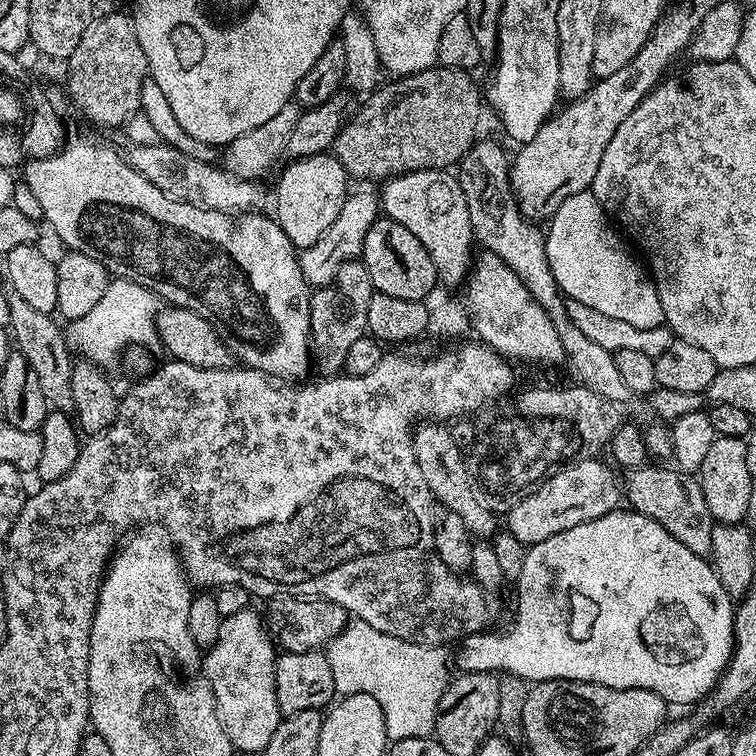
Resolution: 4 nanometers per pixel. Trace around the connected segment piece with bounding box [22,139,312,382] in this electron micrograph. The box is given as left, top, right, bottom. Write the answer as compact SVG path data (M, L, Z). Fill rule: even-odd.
M69 139L54 155L45 156L43 160L29 160L23 165L22 180L30 186L34 196L38 198L39 205L42 206L44 215L43 223L52 227L52 232L65 245L70 252L81 252L108 269L113 277L121 280L133 280L138 282L143 288L149 288L156 293L161 301L172 306L183 306L194 310L194 314L202 314L206 322L214 326L214 330L222 338L222 342L232 352L233 357L241 365L252 368L255 372L263 372L269 378L275 378L280 382L300 382L305 379L304 375L310 368L310 345L312 342L312 331L310 330L310 285L308 279L302 274L300 269L300 257L298 249L286 238L286 234L280 225L276 223L271 215L259 216L259 211L253 210L247 214L229 215L227 212L215 212L209 208L199 208L196 204L187 204L181 200L170 198L154 186L142 174L138 174L128 164L123 155L120 156L112 148L107 148L104 144L99 144L96 140L72 140Z

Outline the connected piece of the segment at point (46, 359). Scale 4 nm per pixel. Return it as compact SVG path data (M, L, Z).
M9 295L10 322L7 327L14 341L15 347L30 362L30 370L38 374L38 382L42 385L42 394L48 399L49 405L60 410L68 410L72 407L72 391L70 390L70 378L72 377L73 353L70 351L66 332L63 327L52 321L53 317L42 310L34 310L34 306L22 302L22 298Z

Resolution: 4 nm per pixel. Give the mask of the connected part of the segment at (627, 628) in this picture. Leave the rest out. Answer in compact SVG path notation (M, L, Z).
M617 510L602 514L602 518L594 518L582 522L578 526L570 526L570 530L562 530L562 534L554 534L554 538L546 538L546 542L531 545L525 554L521 568L521 576L514 581L516 587L516 621L508 633L498 634L493 630L485 630L475 636L464 637L459 645L460 653L455 653L454 664L464 672L491 672L493 674L516 675L527 682L542 680L581 680L587 684L601 684L611 688L641 688L658 694L669 705L695 705L711 692L720 675L728 669L732 657L732 645L736 643L736 618L734 600L722 586L715 568L705 557L694 554L674 534L662 530L654 518L641 512Z

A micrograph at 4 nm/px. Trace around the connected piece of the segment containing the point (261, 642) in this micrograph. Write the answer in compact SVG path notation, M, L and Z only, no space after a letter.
M252 606L224 617L216 644L203 653L203 679L216 699L216 713L222 730L237 753L263 753L266 742L270 742L274 730L278 730L282 713L274 686L277 655L278 648L265 617L261 613L259 616Z

